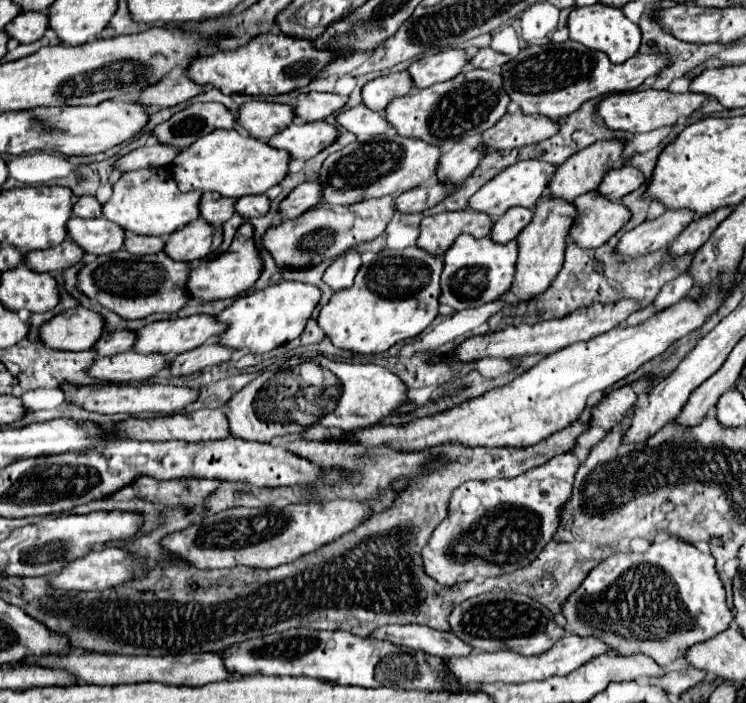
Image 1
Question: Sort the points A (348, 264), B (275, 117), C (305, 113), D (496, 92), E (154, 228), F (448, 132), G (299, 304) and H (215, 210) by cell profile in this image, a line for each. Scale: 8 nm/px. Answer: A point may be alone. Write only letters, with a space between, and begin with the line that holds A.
A
B
C
D F
E
G
H

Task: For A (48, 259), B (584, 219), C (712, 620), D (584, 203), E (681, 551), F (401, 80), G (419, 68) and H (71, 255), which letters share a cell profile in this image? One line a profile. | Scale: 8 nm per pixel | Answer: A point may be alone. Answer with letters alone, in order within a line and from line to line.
A H
B D
C E
F
G

